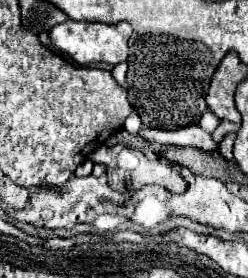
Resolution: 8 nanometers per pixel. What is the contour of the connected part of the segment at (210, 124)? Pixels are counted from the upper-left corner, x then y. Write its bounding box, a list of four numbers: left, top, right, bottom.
[200,110,220,134]

